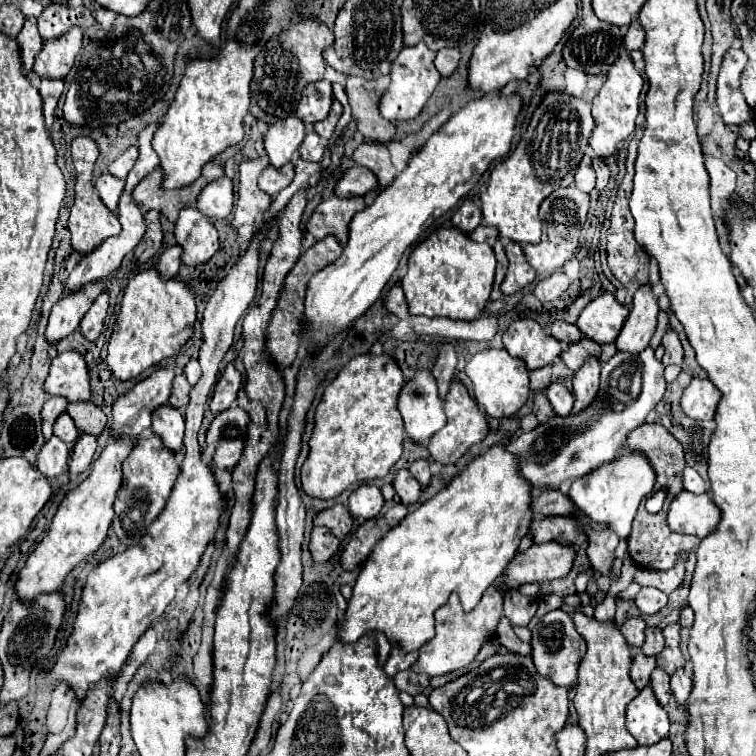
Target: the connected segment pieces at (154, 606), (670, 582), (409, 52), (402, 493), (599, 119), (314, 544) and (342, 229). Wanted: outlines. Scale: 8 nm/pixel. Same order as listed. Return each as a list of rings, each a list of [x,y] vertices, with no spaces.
[[[201,451],[185,453],[175,489],[161,517],[143,535],[143,541],[131,549],[125,549],[115,557],[105,559],[89,573],[87,583],[83,587],[83,597],[81,597],[77,621],[73,625],[73,633],[67,641],[67,647],[59,655],[57,663],[53,665],[49,673],[49,681],[67,681],[71,687],[75,687],[75,695],[83,699],[89,693],[91,685],[97,683],[105,673],[113,673],[115,669],[121,669],[129,659],[139,637],[153,625],[155,619],[159,619],[165,613],[165,607],[175,597],[175,589],[181,583],[185,583],[189,575],[195,573],[195,569],[199,567],[205,547],[213,541],[219,529],[219,519],[225,507],[227,507],[227,497],[219,489],[213,467],[209,463],[203,463]]]
[[[681,555],[677,565],[669,571],[651,571],[651,569],[637,569],[635,581],[639,585],[649,585],[655,589],[661,589],[665,595],[671,595],[681,583],[683,583],[683,573],[685,573],[685,561],[687,557]]]
[[[415,45],[415,47],[403,47],[397,59],[391,65],[391,85],[381,95],[381,115],[387,121],[407,121],[415,119],[425,103],[429,101],[431,93],[435,91],[437,83],[441,81],[441,73],[433,65],[435,53],[427,49],[427,45]]]
[[[407,469],[397,471],[393,487],[395,487],[397,495],[401,497],[401,503],[407,505],[407,507],[413,505],[413,503],[417,503],[419,495],[421,495],[421,485],[411,477],[411,473]]]
[[[623,51],[621,57],[609,67],[607,79],[603,87],[599,89],[597,97],[593,99],[593,119],[595,119],[595,129],[589,137],[589,143],[597,157],[609,157],[617,151],[619,143],[627,139],[633,129],[635,129],[635,119],[637,119],[637,105],[639,105],[639,93],[641,93],[643,77],[639,71],[635,71],[633,61],[629,57],[629,51]]]
[[[313,527],[309,551],[317,563],[329,561],[341,547],[341,541],[327,527]]]
[[[329,197],[321,201],[311,215],[307,223],[307,233],[311,233],[315,239],[325,239],[329,233],[337,235],[339,243],[345,245],[349,239],[349,223],[357,211],[363,211],[367,207],[363,197],[353,199],[341,199],[341,197]]]

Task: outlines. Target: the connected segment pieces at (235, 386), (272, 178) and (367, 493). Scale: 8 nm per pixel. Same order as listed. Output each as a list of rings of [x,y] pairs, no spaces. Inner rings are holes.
[[[227,363],[225,371],[221,373],[221,377],[215,385],[215,393],[209,403],[209,409],[213,413],[221,413],[223,409],[231,407],[231,403],[237,399],[239,387],[241,387],[241,373],[233,367],[233,363]]]
[[[285,163],[283,167],[267,167],[263,169],[263,173],[259,175],[259,187],[269,193],[269,195],[277,195],[281,189],[285,189],[295,175],[295,167],[293,163]]]
[[[361,485],[349,497],[349,513],[359,519],[371,519],[383,509],[381,489],[375,485]]]

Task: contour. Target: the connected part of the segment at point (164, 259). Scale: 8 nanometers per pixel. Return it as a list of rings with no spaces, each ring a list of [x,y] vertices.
[[[175,245],[175,247],[167,249],[167,251],[161,255],[161,259],[159,259],[161,273],[163,273],[163,275],[177,275],[177,271],[179,271],[179,267],[181,267],[179,257],[181,257],[179,245]]]

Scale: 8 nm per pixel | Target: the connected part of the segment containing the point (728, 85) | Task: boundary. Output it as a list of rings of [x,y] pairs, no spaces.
[[[729,49],[723,57],[717,79],[717,107],[725,125],[741,125],[753,119],[743,95],[739,93],[739,77],[745,69],[747,55],[741,49]]]

